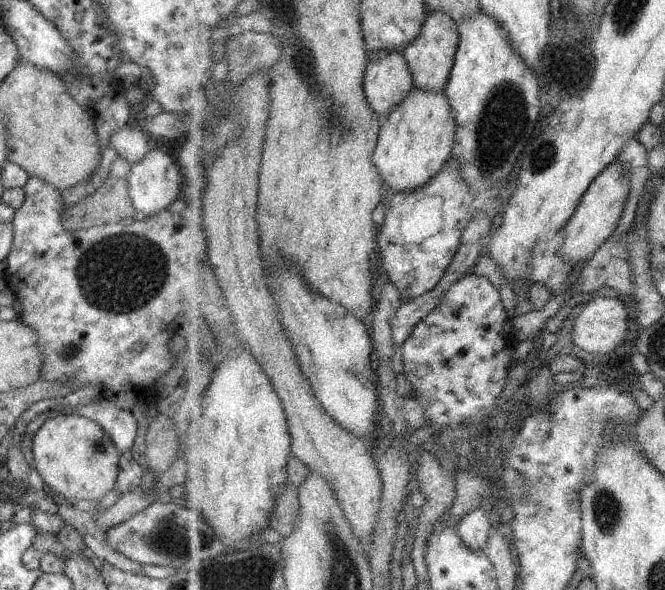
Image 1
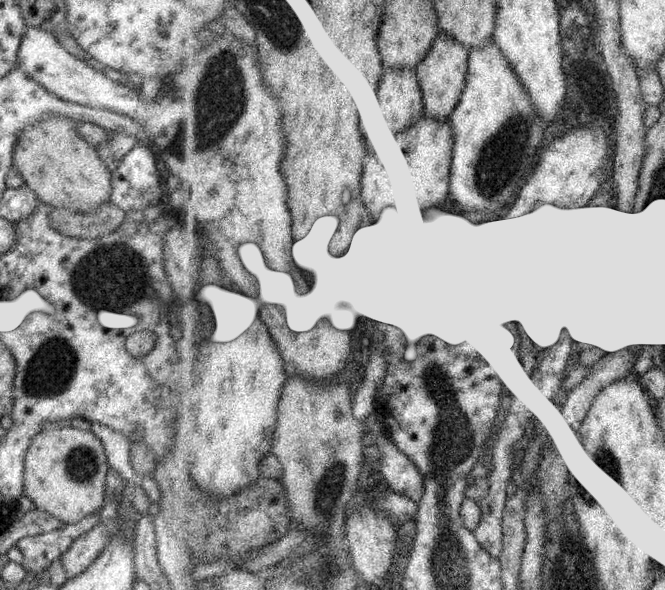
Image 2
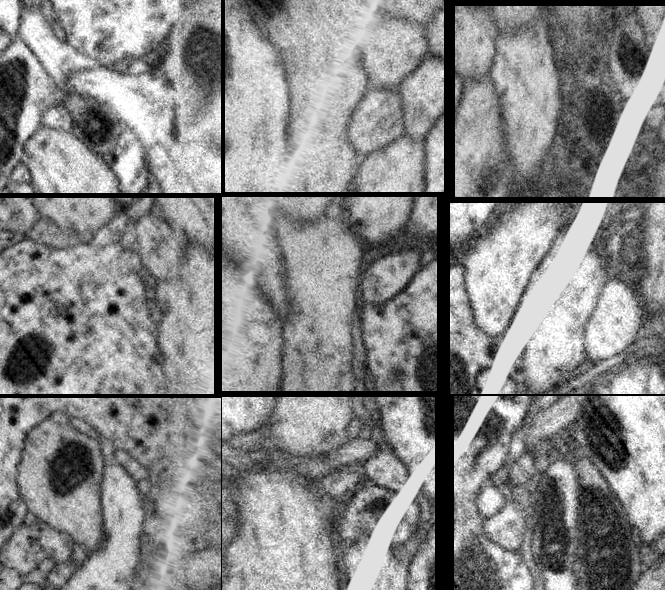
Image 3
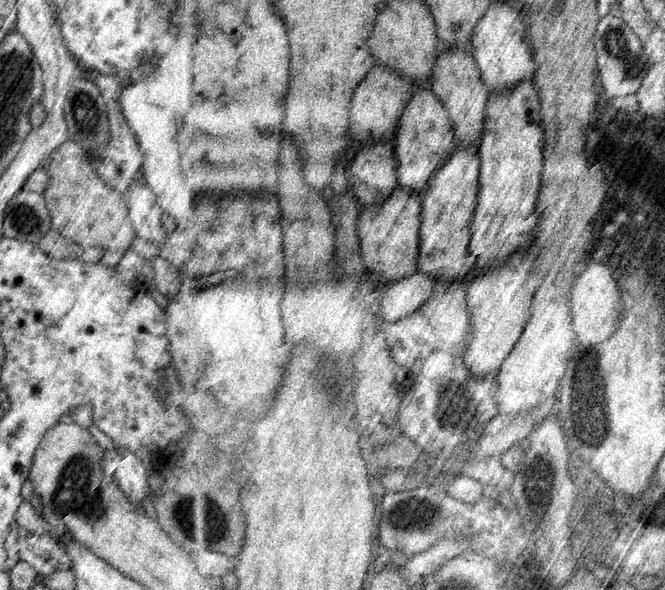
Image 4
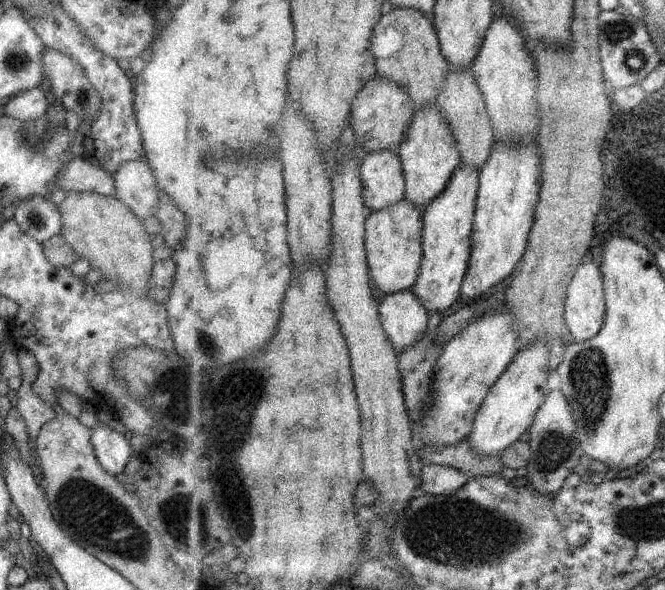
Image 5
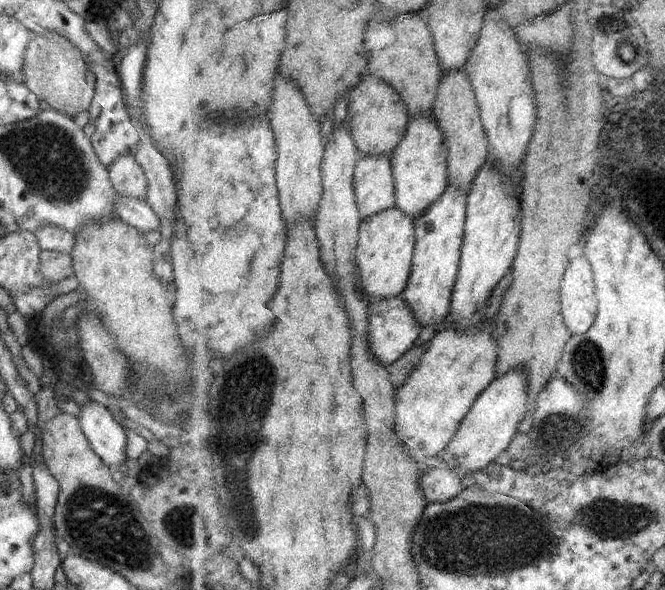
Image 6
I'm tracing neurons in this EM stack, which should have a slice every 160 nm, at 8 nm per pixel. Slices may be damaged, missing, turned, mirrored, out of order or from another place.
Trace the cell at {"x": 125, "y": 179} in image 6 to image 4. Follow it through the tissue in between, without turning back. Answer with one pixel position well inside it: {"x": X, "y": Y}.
{"x": 145, "y": 214}

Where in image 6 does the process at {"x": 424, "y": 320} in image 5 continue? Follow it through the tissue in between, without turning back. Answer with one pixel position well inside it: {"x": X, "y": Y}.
{"x": 395, "y": 329}

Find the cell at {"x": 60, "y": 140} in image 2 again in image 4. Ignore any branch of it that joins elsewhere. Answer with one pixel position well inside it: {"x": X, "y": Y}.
{"x": 82, "y": 209}

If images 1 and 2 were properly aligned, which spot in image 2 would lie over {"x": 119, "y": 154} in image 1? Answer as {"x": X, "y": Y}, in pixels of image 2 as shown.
{"x": 113, "y": 158}

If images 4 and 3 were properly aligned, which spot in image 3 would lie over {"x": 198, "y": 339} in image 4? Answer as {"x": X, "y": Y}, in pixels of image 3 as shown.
{"x": 184, "y": 336}

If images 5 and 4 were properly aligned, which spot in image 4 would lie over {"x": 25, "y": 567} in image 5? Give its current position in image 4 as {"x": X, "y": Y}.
{"x": 30, "y": 563}

